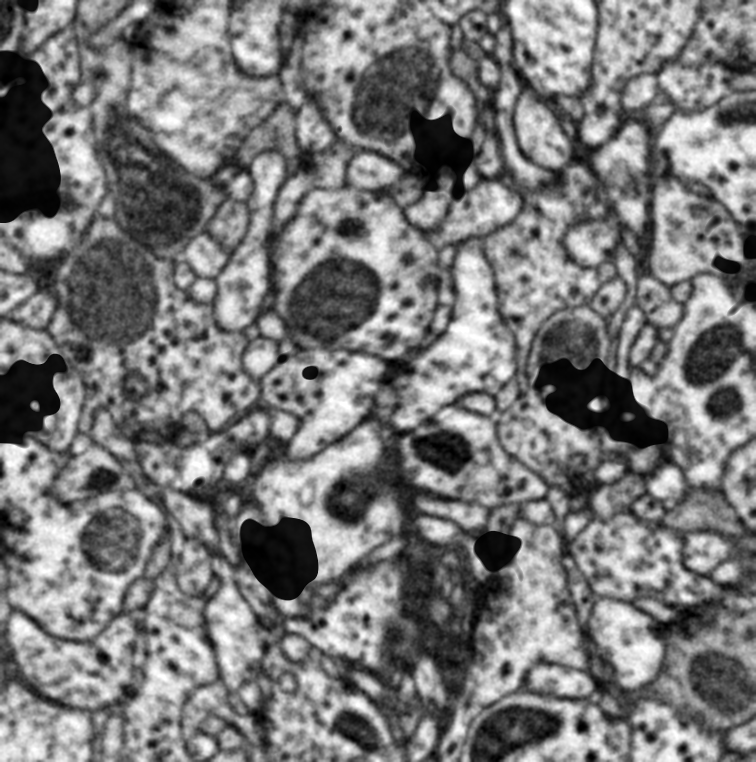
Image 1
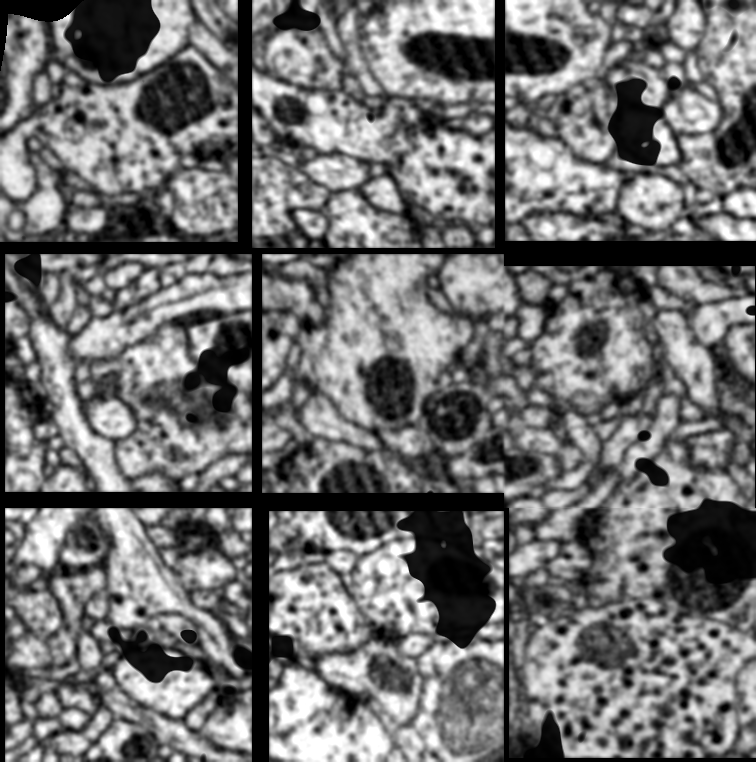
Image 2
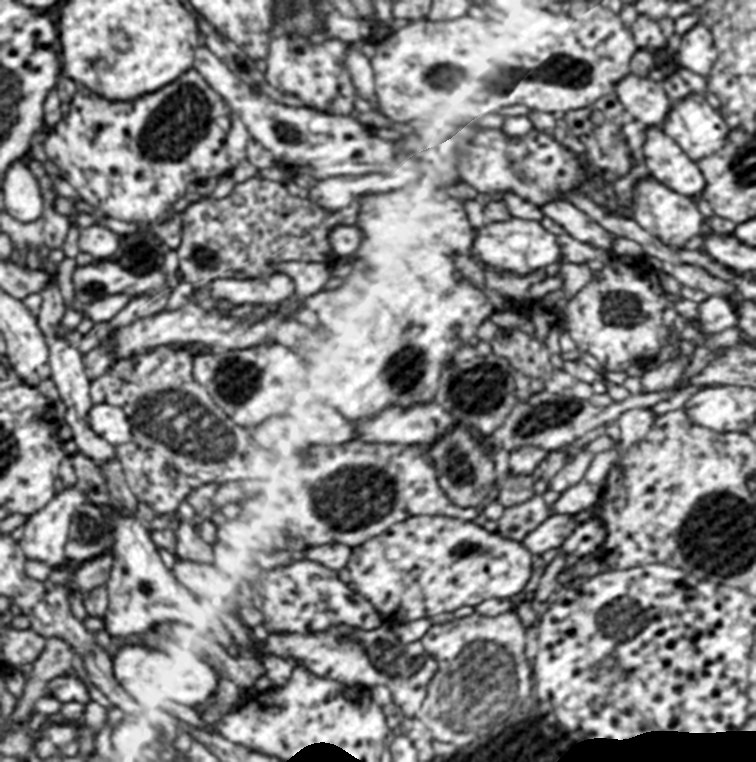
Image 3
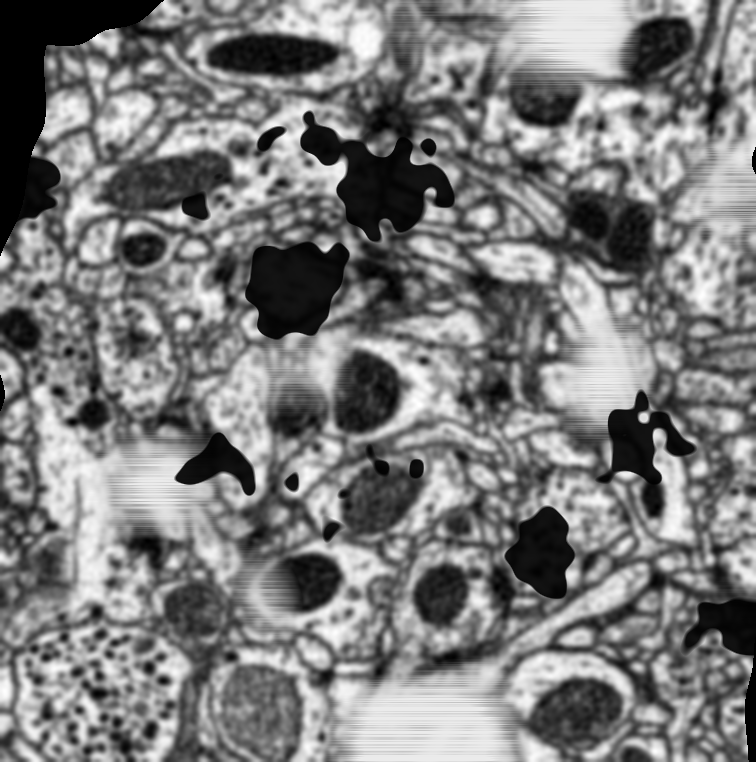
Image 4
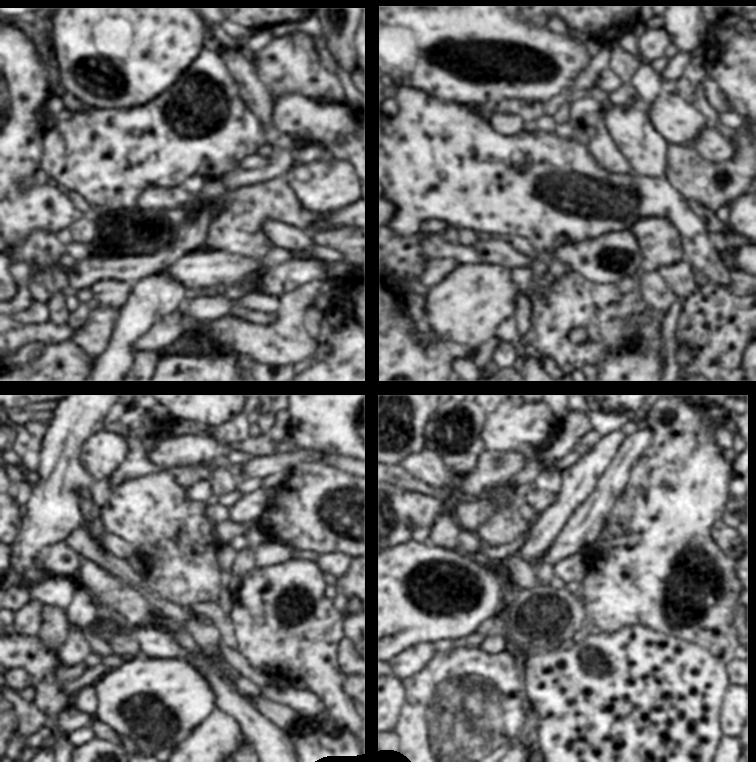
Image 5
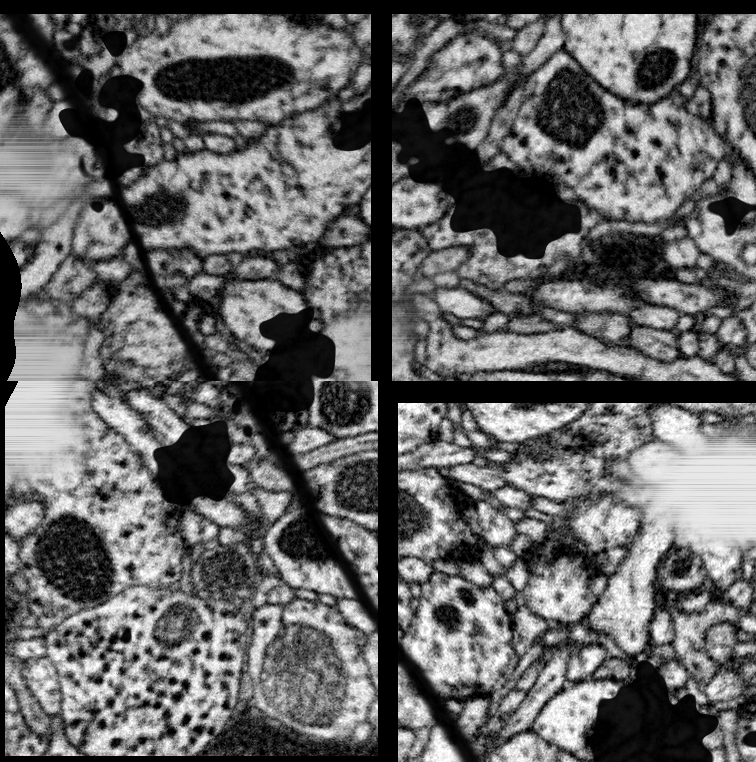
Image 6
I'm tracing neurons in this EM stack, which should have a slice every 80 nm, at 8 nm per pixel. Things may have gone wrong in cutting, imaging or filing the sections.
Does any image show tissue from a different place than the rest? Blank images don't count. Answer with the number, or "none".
1

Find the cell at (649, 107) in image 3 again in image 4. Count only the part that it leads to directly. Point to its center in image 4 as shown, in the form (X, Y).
(69, 108)

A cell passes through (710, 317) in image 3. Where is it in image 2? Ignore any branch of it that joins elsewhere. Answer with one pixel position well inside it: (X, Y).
(711, 322)

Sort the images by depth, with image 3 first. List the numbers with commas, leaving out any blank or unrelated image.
3, 2, 6, 5, 4

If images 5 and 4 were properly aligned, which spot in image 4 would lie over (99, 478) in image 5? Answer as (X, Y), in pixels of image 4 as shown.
(628, 487)

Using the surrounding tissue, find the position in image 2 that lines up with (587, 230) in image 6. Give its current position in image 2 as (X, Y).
(166, 192)

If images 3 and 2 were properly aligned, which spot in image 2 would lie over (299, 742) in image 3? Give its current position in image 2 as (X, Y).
(292, 742)

